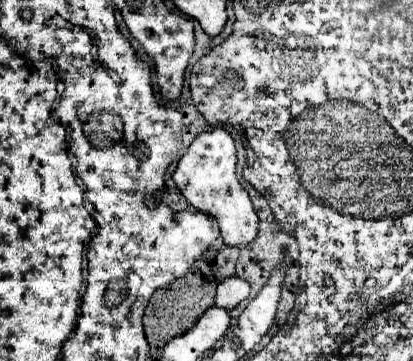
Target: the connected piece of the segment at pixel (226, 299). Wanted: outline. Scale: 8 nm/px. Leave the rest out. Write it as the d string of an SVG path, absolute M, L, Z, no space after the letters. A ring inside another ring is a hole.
M226 278L218 284L216 290L216 306L224 310L232 310L242 300L248 300L250 296L250 284L242 278Z

